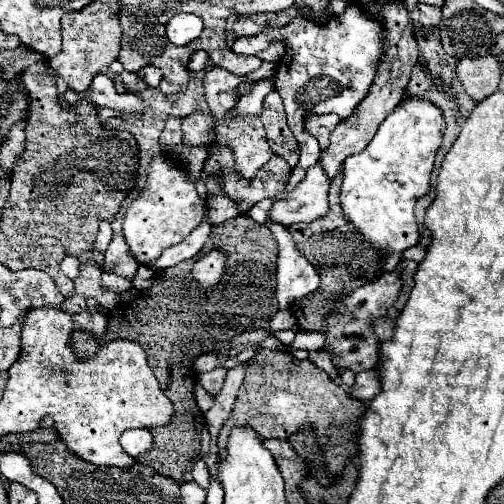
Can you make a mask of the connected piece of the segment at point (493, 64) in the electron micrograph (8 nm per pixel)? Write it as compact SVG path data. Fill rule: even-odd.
M492 55L462 59L456 67L456 75L464 91L474 101L484 101L490 93L498 89L500 83L500 61Z

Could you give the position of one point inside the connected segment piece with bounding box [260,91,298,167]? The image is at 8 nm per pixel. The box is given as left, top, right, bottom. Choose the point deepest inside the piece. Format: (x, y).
(282, 142)

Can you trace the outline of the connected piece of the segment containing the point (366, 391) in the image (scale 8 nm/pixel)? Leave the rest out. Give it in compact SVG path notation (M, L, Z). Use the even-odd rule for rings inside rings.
M364 371L356 375L356 383L348 389L348 395L358 401L370 401L380 391L376 371Z

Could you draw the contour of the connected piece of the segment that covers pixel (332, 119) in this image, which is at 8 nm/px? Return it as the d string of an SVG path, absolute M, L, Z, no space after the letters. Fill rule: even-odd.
M312 115L306 121L306 129L318 139L320 149L326 149L330 145L330 133L338 123L340 123L338 115Z

